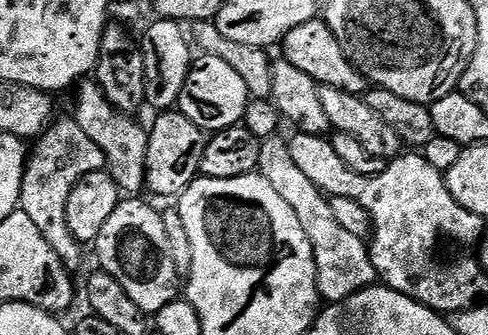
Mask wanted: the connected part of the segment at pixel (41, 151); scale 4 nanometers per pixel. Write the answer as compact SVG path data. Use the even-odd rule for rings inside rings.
M67 119L64 125L56 124L34 142L33 152L27 162L27 170L23 172L23 187L19 196L19 209L45 235L45 243L53 247L68 270L75 271L82 259L81 243L69 231L69 223L65 219L65 203L69 203L69 191L87 173L104 168L103 152L74 120Z

